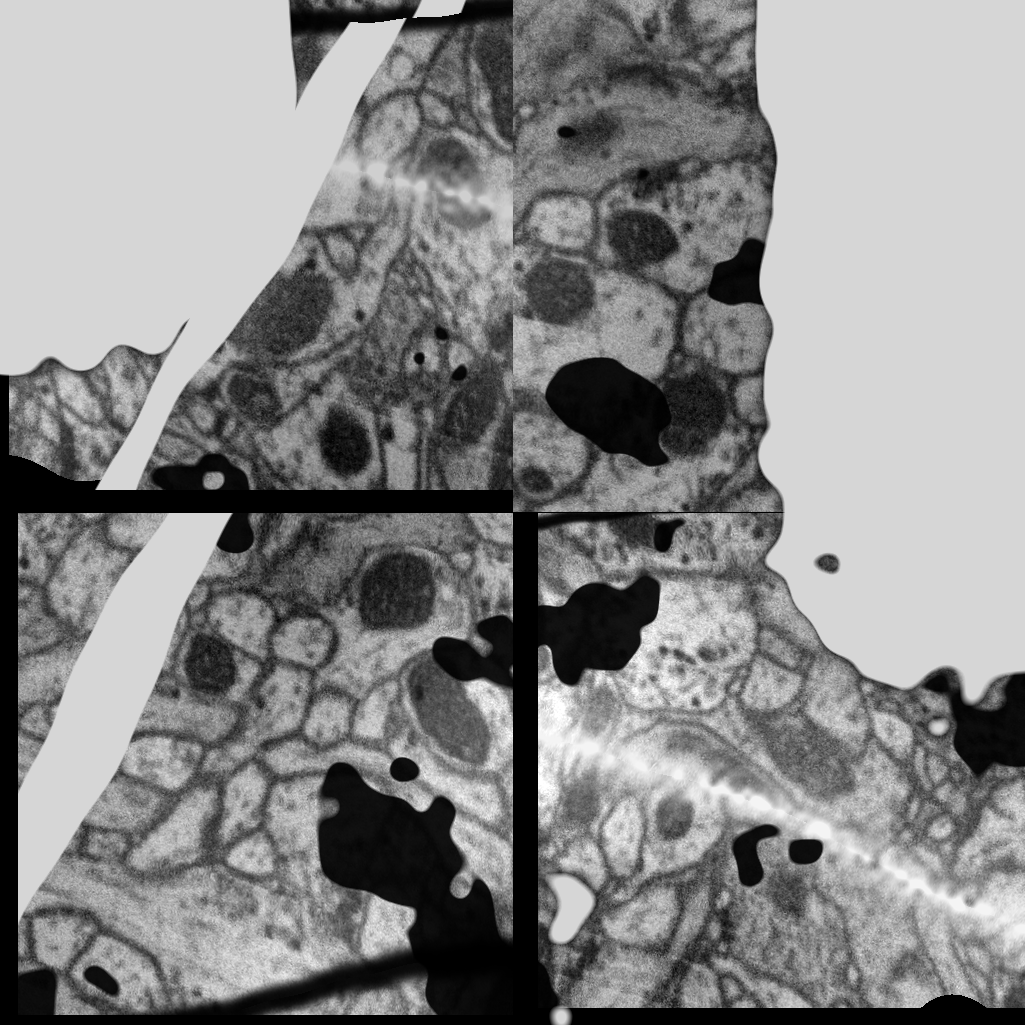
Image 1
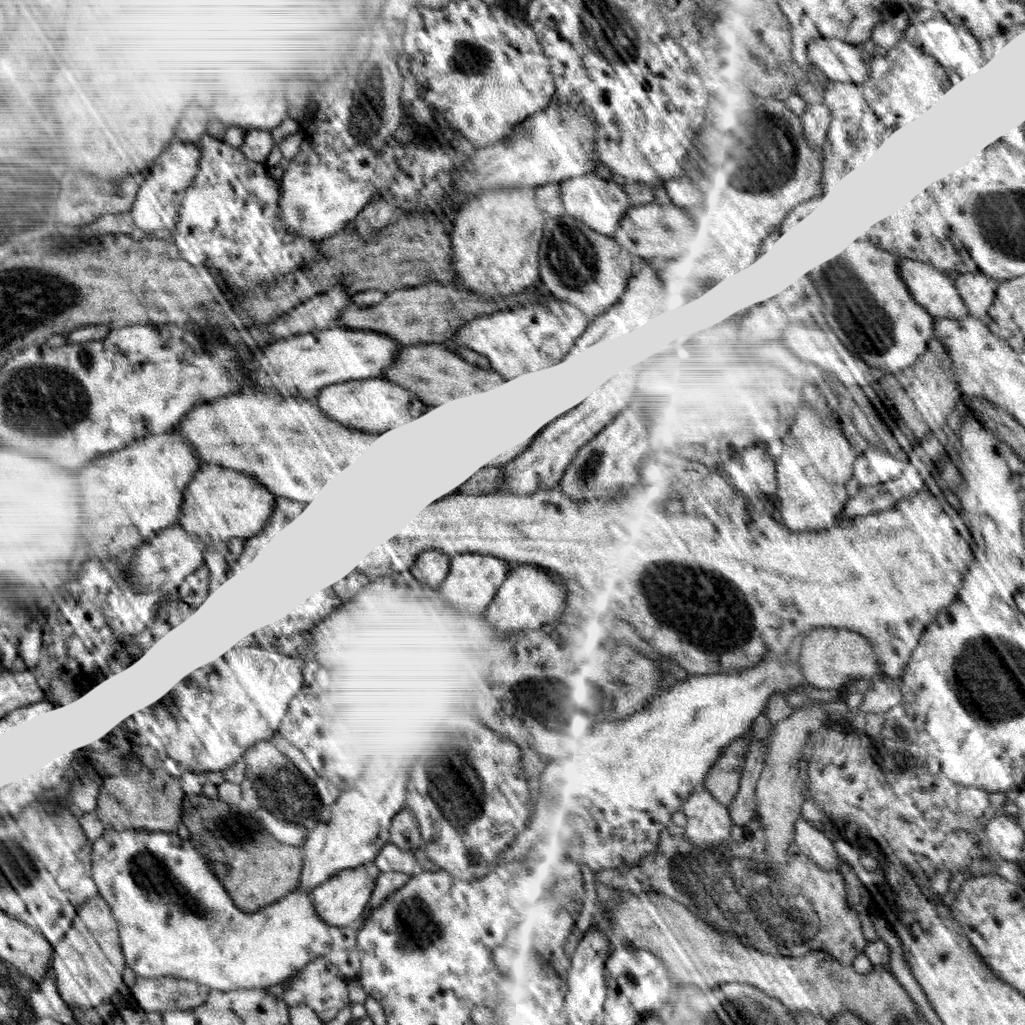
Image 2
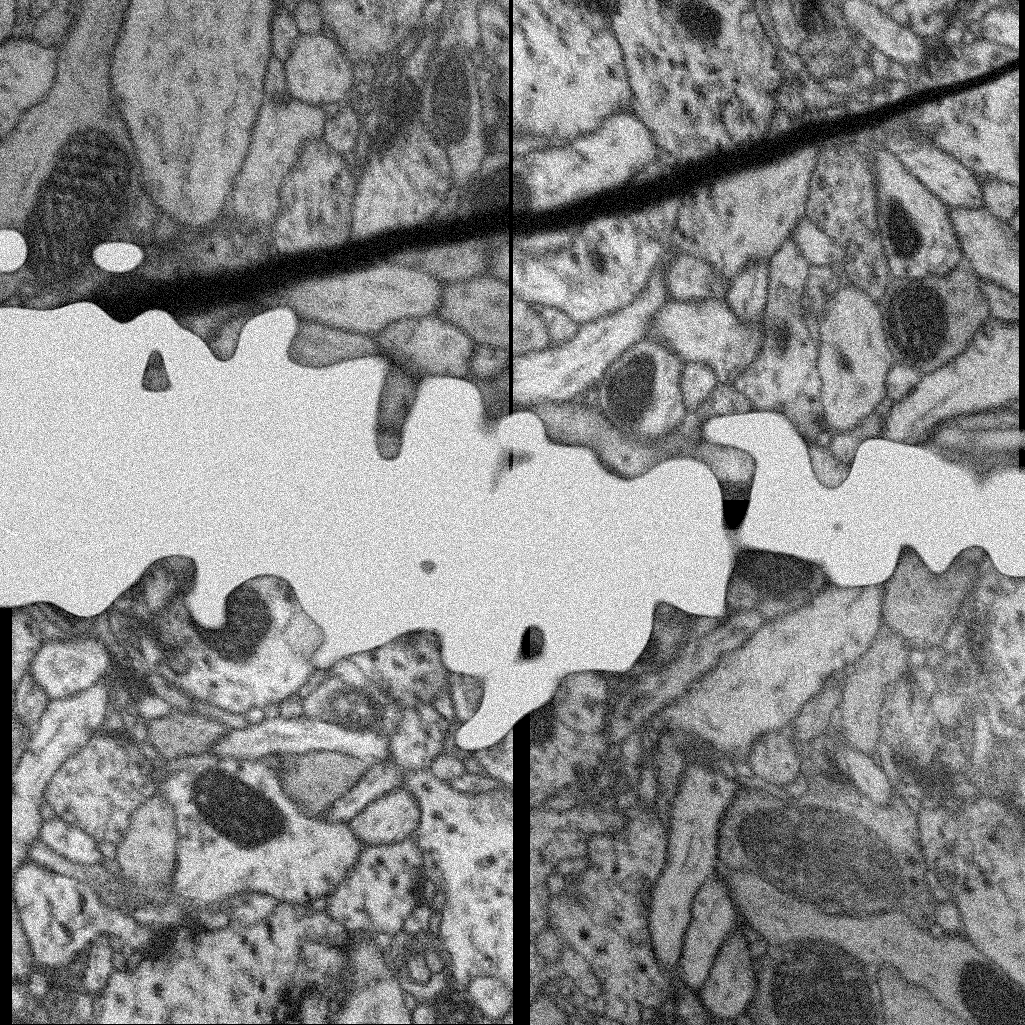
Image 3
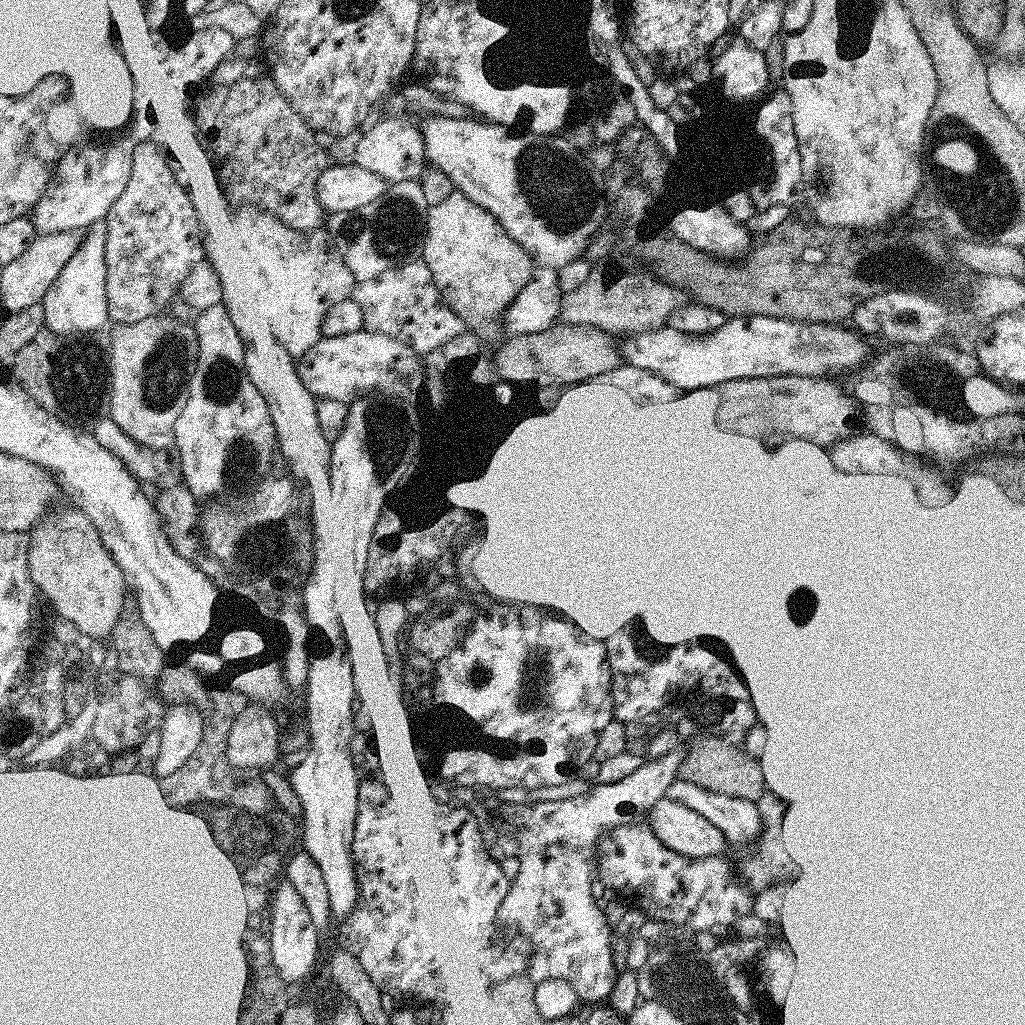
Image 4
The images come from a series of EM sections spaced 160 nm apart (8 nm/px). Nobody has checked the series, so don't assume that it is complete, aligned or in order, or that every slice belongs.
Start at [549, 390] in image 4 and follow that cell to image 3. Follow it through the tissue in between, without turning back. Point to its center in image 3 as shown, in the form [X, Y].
[489, 362]

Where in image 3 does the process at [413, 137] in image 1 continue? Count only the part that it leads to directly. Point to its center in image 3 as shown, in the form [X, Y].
[394, 818]

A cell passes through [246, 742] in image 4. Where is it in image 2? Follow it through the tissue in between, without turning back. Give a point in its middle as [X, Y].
[707, 823]

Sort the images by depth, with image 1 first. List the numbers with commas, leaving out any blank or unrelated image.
1, 2, 3, 4

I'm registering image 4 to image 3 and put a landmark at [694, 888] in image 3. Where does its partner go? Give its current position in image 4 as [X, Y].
[333, 880]

